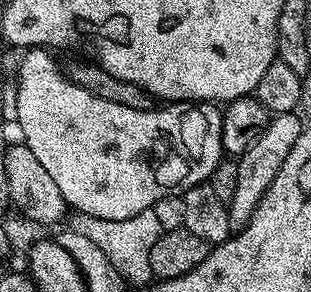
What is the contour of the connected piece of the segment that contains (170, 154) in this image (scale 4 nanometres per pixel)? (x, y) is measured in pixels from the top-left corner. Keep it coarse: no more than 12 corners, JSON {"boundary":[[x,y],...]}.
{"boundary":[[23,52],[23,146],[126,221],[225,158],[210,103],[126,109]]}

